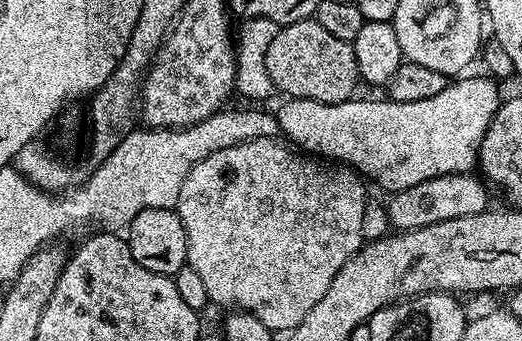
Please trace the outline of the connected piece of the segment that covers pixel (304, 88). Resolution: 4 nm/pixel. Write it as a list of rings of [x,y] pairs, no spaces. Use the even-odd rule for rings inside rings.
[[[316,19],[296,21],[290,25],[280,26],[275,39],[271,40],[271,47],[267,50],[266,69],[271,75],[276,92],[286,98],[315,99],[319,103],[343,103],[354,96],[359,86],[355,51],[352,44],[335,35],[330,35],[324,27],[319,27]]]

